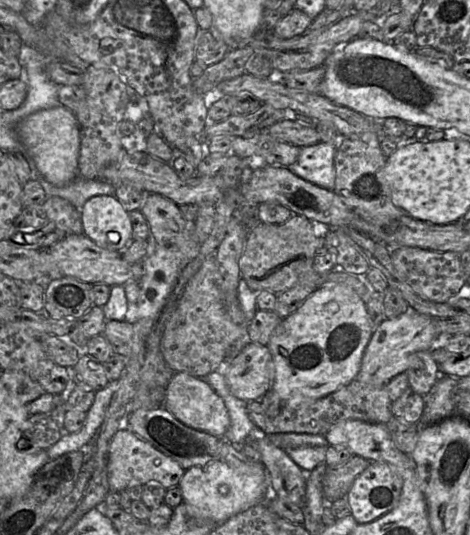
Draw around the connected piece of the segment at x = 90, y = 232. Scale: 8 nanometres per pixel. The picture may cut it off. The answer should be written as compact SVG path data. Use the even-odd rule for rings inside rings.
M114 195L91 197L80 210L80 215L83 234L102 248L122 253L134 241L129 213ZM110 232L121 236L117 244L109 242Z

